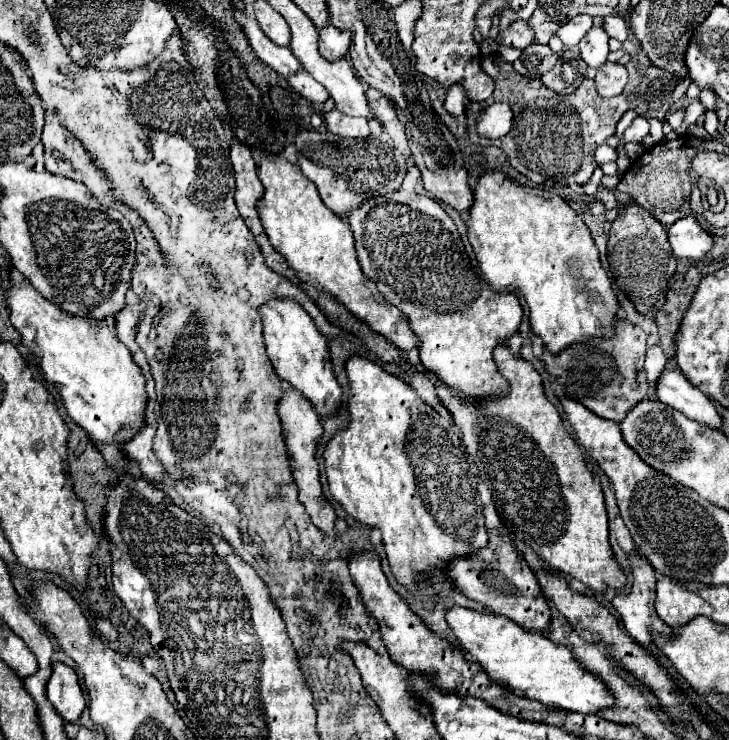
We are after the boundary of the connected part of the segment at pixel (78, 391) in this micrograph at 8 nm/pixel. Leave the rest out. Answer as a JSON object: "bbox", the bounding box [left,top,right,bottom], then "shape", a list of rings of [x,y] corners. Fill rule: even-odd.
{"bbox":[6,282,146,444],"shape":[[[30,282],[22,288],[12,286],[6,300],[12,326],[22,334],[22,344],[34,354],[46,380],[58,384],[68,416],[96,442],[122,444],[132,440],[144,426],[146,380],[106,320],[88,320],[62,312],[40,296]]]}

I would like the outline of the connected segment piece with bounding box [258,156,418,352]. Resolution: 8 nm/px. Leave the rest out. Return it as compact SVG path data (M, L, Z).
M268 156L262 160L262 164L258 168L258 176L260 176L260 182L264 184L264 196L260 198L260 220L268 220L268 222L262 222L262 226L268 234L274 250L278 250L288 260L290 268L296 272L306 272L310 278L314 278L340 304L344 304L358 320L366 322L374 332L382 334L400 352L408 352L412 348L418 348L418 338L410 330L408 318L396 306L388 304L384 300L384 296L380 296L376 282L372 282L364 276L364 272L358 264L354 236L352 236L349 224L334 214L328 206L322 204L322 198L316 190L316 186L302 174L302 170L296 164L290 164L284 156Z

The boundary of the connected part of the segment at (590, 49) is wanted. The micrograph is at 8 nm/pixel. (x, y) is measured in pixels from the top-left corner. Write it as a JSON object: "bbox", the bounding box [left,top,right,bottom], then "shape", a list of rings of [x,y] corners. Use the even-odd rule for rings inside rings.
{"bbox":[578,28,608,68],"shape":[[[592,28],[578,44],[580,48],[580,56],[582,60],[590,66],[590,68],[600,68],[602,64],[608,62],[608,34],[604,32],[604,28]]]}

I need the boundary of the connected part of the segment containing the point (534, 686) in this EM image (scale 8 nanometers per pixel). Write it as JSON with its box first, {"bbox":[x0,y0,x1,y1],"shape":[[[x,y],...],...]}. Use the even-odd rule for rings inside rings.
{"bbox":[446,606,616,714],"shape":[[[460,606],[448,610],[446,622],[456,634],[460,648],[468,652],[470,658],[478,662],[492,680],[496,680],[510,692],[516,692],[516,696],[540,700],[542,704],[552,704],[556,708],[580,714],[596,714],[616,704],[604,680],[596,674],[590,674],[574,658],[572,648],[564,644],[554,644],[544,634],[524,630],[522,626],[504,616],[488,612],[480,614],[476,610]]]}

